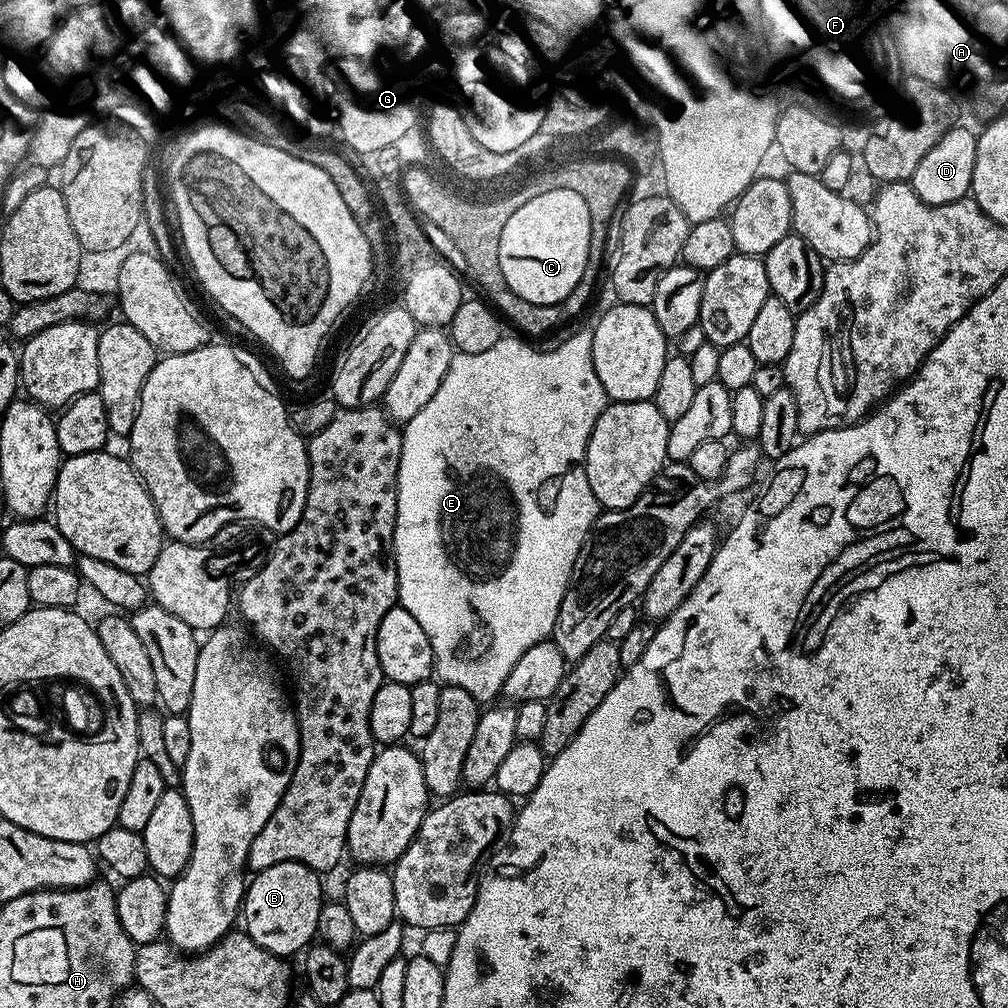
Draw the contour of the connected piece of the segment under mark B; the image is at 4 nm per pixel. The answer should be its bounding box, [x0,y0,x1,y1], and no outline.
[242,862,321,958]

